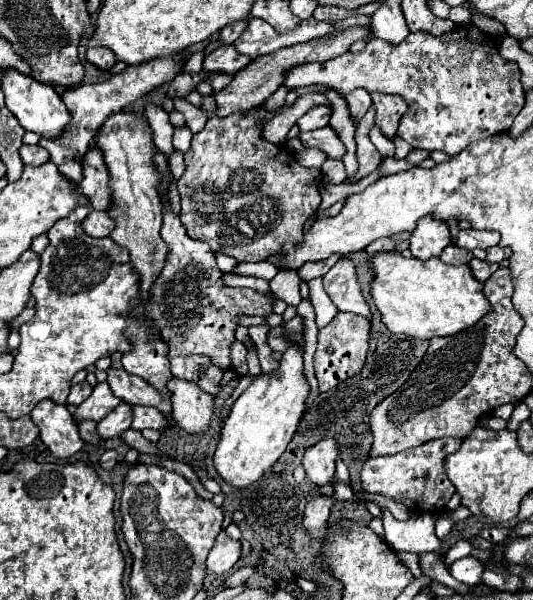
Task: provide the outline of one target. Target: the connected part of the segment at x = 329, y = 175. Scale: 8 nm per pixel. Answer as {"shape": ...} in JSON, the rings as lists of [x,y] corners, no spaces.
{"shape":[[[325,159],[325,163],[321,165],[321,173],[323,173],[323,181],[327,183],[343,183],[345,181],[345,171],[343,171],[343,161],[341,159]]]}

